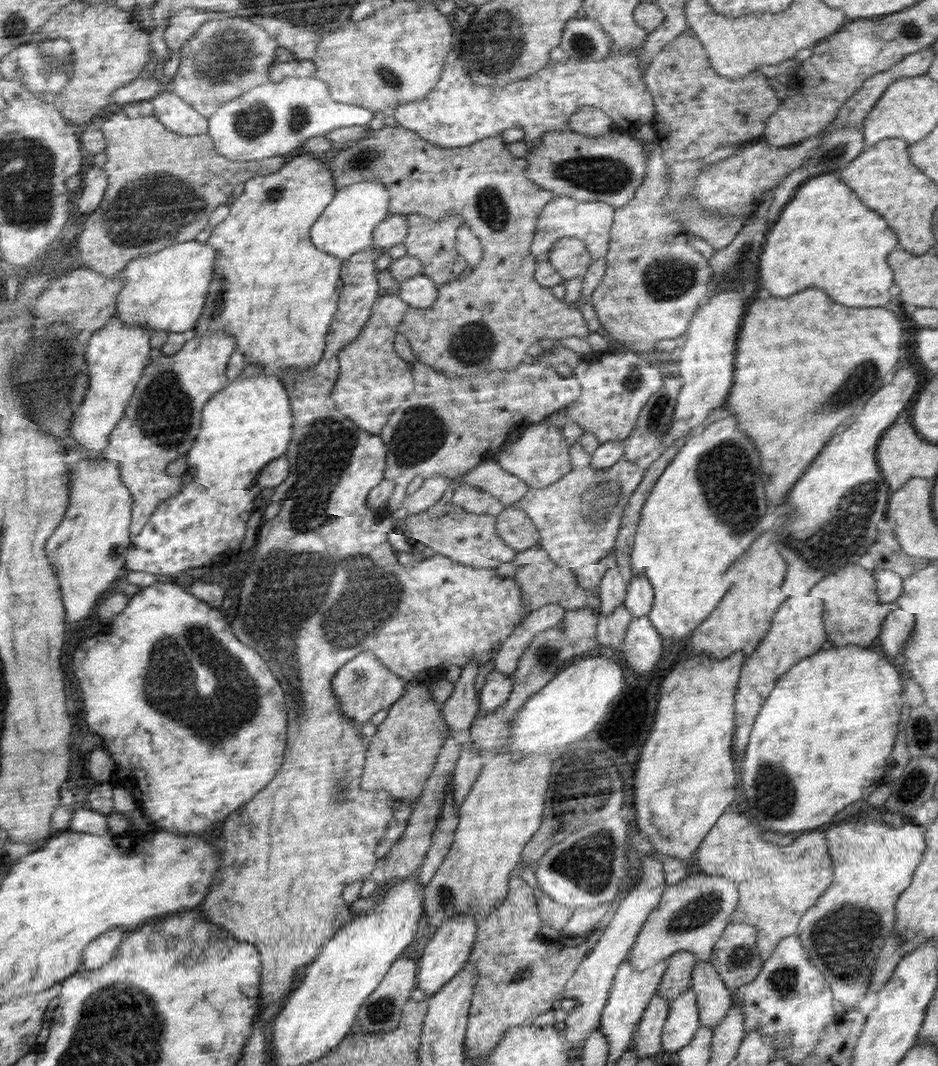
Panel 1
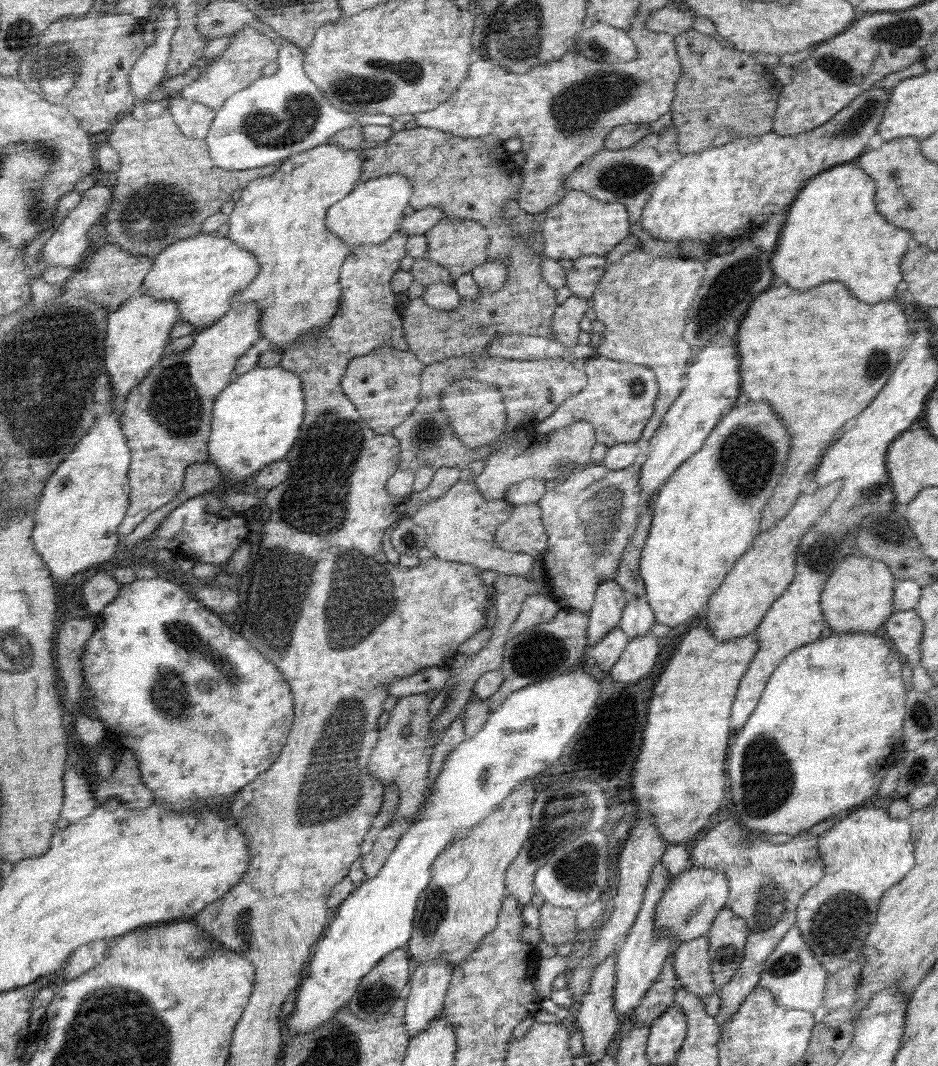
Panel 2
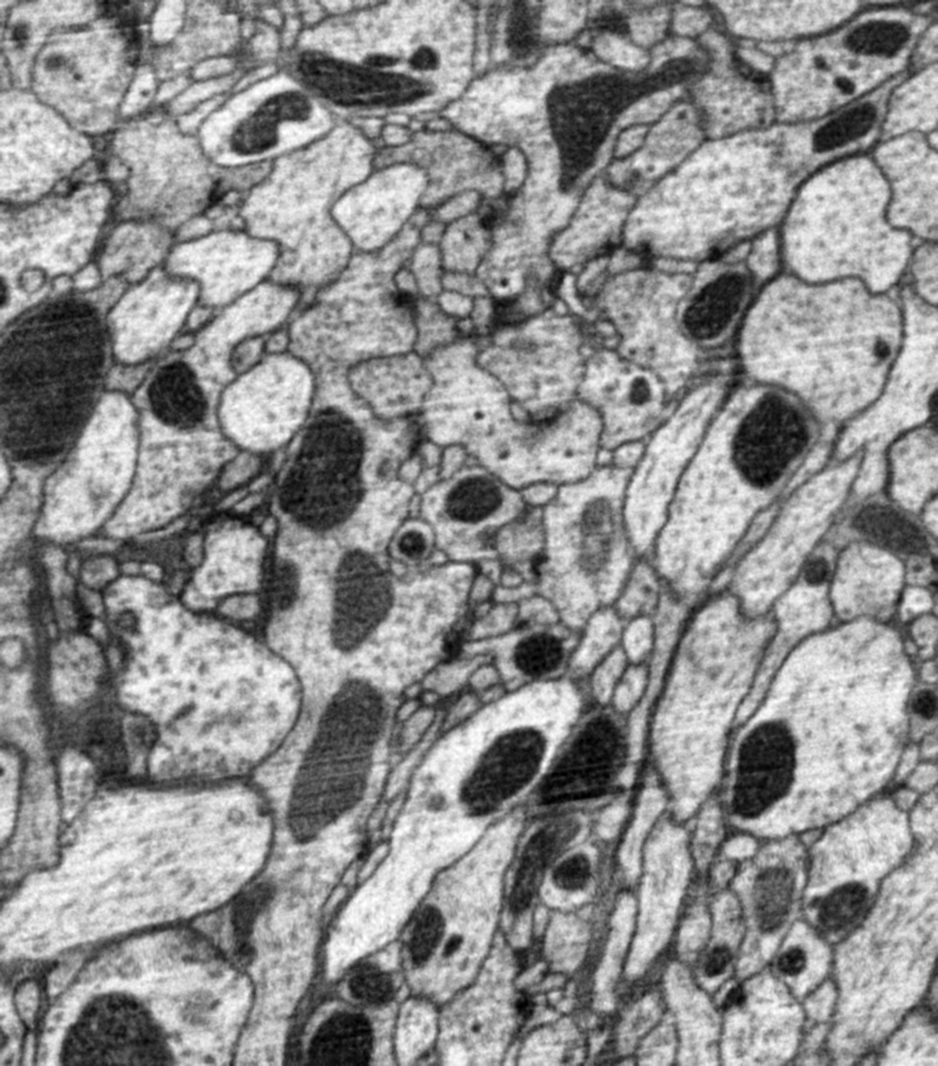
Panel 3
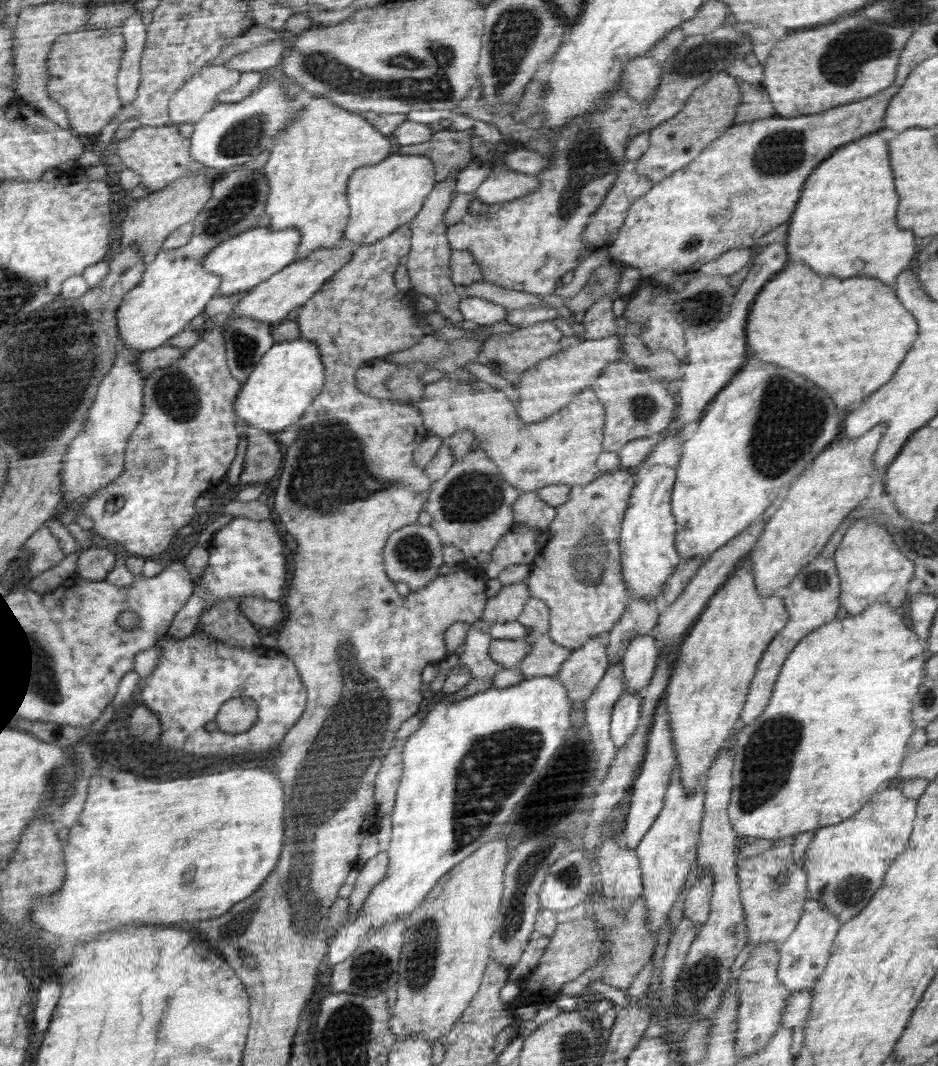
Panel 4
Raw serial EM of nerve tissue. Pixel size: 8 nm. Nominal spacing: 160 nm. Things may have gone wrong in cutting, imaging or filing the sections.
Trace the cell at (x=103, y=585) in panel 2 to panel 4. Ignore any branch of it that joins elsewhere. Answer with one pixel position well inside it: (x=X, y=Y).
(x=94, y=565)

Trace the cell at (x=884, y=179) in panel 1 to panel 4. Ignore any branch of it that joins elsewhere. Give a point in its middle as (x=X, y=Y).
(x=932, y=204)

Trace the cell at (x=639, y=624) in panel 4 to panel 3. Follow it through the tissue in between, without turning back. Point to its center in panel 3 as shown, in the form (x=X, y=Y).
(x=641, y=598)

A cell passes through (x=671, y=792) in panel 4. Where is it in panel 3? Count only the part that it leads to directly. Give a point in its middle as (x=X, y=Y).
(x=668, y=869)

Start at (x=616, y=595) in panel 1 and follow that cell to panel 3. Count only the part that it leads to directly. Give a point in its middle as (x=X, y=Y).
(x=604, y=632)

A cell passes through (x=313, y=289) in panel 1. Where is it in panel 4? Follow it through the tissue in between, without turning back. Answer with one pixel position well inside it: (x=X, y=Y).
(x=309, y=167)

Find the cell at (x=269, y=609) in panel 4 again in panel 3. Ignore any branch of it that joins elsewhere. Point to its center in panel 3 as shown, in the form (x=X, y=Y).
(x=241, y=607)

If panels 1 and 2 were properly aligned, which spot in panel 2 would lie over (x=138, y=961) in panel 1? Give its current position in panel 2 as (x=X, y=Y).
(x=131, y=960)

